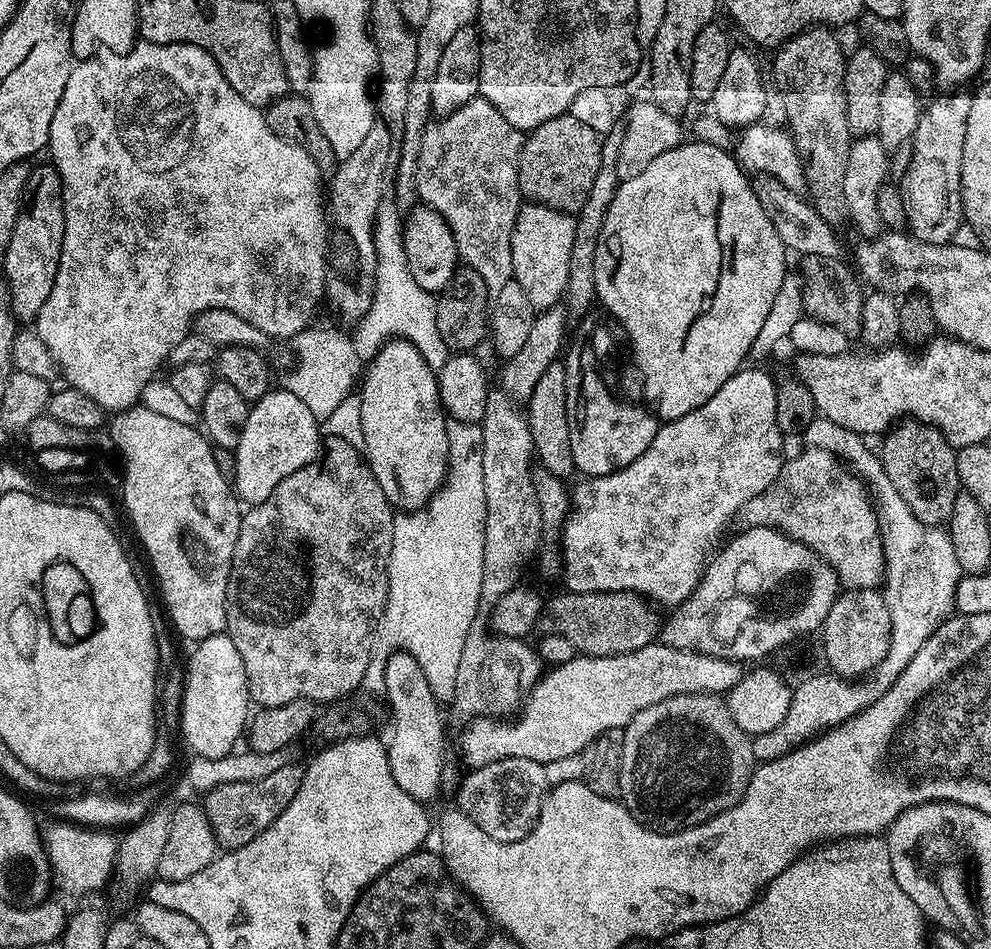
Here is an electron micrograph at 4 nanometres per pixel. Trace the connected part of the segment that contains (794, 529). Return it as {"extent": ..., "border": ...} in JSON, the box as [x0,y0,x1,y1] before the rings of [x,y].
{"extent":[738,446,884,589],"border":[[[808,446],[803,450],[805,452],[798,453],[793,460],[785,459],[783,463],[781,463],[778,478],[774,478],[774,482],[770,486],[766,486],[766,490],[762,490],[762,494],[758,494],[754,498],[750,498],[750,502],[746,502],[746,506],[740,509],[738,513],[739,523],[742,522],[741,525],[743,525],[744,528],[777,528],[779,532],[785,532],[791,540],[802,542],[807,548],[819,554],[821,558],[831,566],[841,589],[876,588],[877,585],[881,583],[884,575],[884,544],[880,541],[880,522],[876,519],[874,500],[870,495],[869,489],[866,487],[865,481],[861,479],[859,475],[849,471],[833,453],[828,452],[825,448],[813,448]]]}

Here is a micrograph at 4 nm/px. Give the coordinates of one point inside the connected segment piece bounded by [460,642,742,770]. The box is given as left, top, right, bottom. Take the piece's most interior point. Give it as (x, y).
(574, 703)

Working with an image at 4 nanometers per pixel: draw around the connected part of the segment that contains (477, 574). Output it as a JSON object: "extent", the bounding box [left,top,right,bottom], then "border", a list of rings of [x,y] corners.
{"extent":[382,419,486,702],"border":[[[449,419],[446,426],[448,439],[448,475],[438,491],[428,500],[423,508],[416,512],[400,514],[392,521],[394,534],[392,545],[388,551],[388,600],[384,604],[382,617],[383,627],[393,632],[392,648],[410,653],[418,662],[430,682],[430,690],[434,690],[436,699],[441,702],[451,701],[458,674],[458,662],[462,660],[462,646],[466,646],[466,638],[472,633],[473,624],[477,623],[476,611],[481,611],[480,595],[482,594],[482,566],[484,565],[484,531],[486,530],[486,489],[482,483],[482,427],[461,420]]]}

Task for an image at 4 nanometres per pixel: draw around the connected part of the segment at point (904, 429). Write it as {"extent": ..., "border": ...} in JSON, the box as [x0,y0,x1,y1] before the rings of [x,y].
{"extent":[878,422,962,526],"border":[[[919,422],[897,423],[880,442],[878,455],[884,477],[891,482],[894,490],[898,490],[914,518],[933,526],[947,522],[954,510],[954,498],[962,490],[956,465],[957,449],[938,429]]]}

